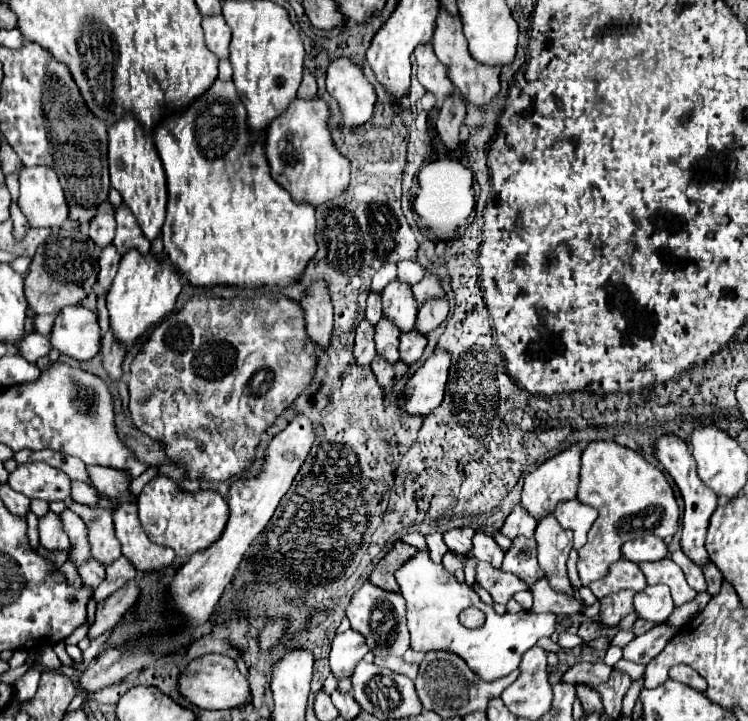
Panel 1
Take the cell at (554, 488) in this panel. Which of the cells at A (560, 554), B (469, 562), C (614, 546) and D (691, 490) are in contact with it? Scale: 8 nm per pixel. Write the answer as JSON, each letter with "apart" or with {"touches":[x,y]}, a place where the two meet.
{"A":{"touches":[545,515]},"B":"apart","C":{"touches":[580,471]},"D":"apart"}

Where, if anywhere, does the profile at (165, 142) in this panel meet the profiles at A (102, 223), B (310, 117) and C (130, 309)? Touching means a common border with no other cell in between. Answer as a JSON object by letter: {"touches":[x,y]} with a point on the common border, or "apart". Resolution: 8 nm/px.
{"A":"apart","B":{"touches":[279,183]},"C":{"touches":[174,268]}}

